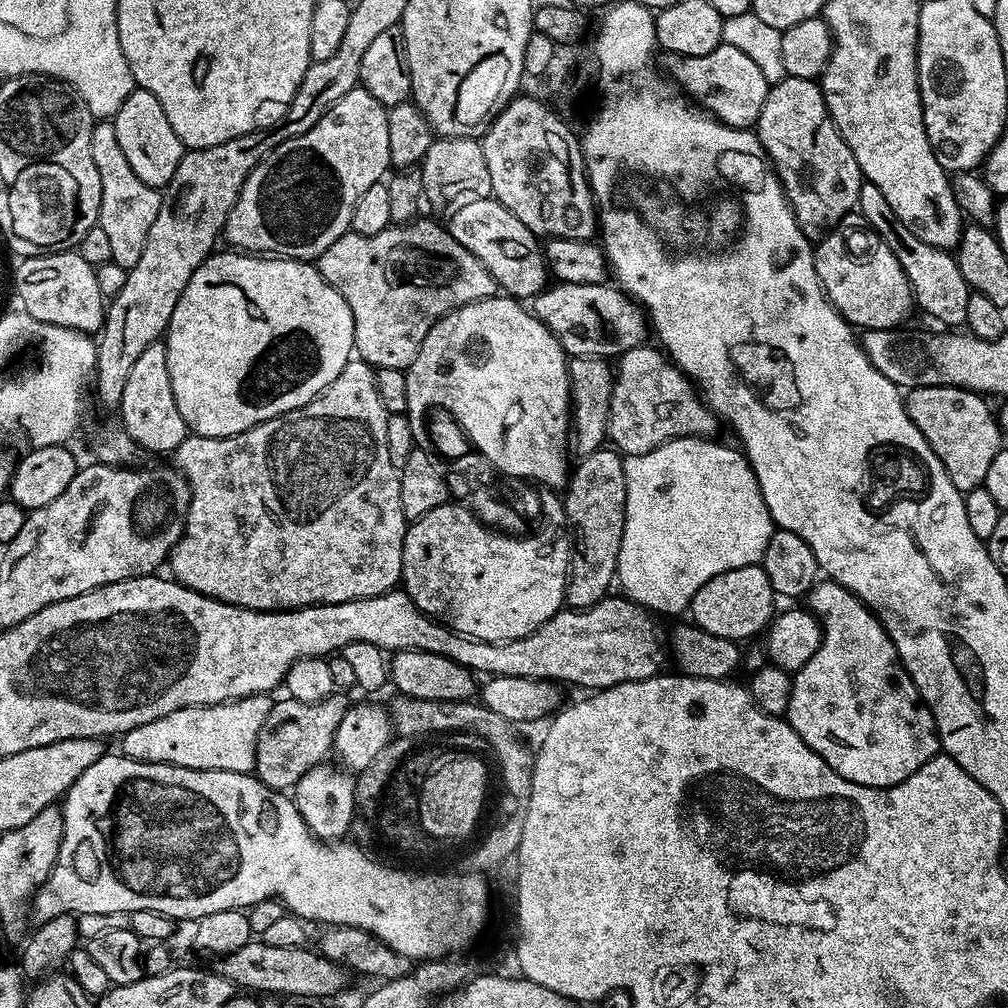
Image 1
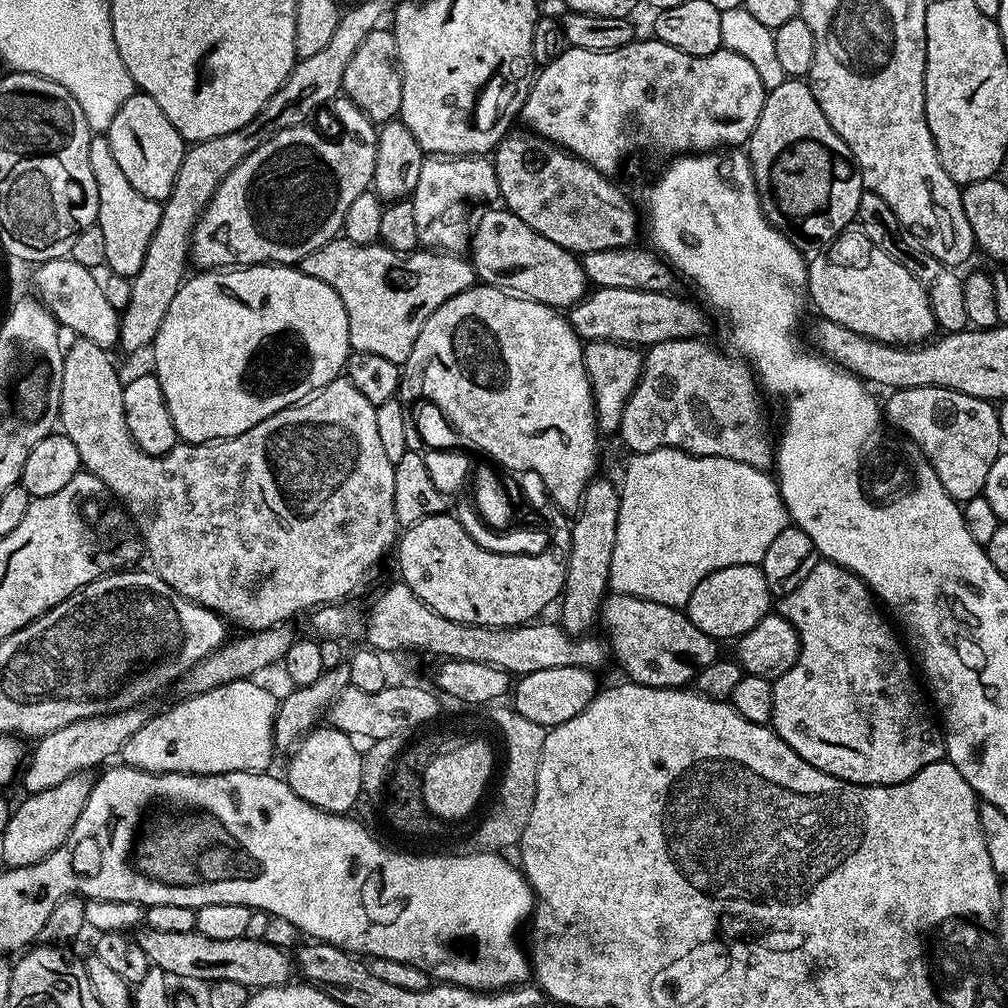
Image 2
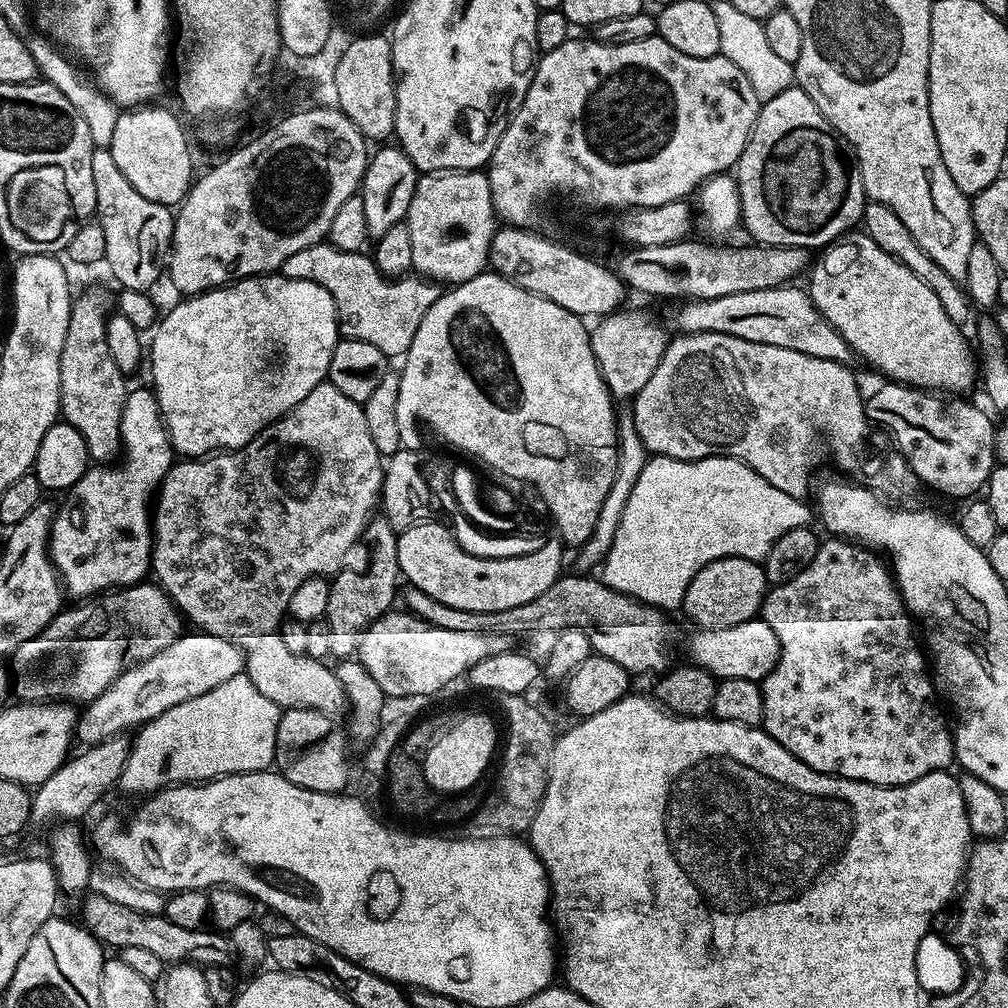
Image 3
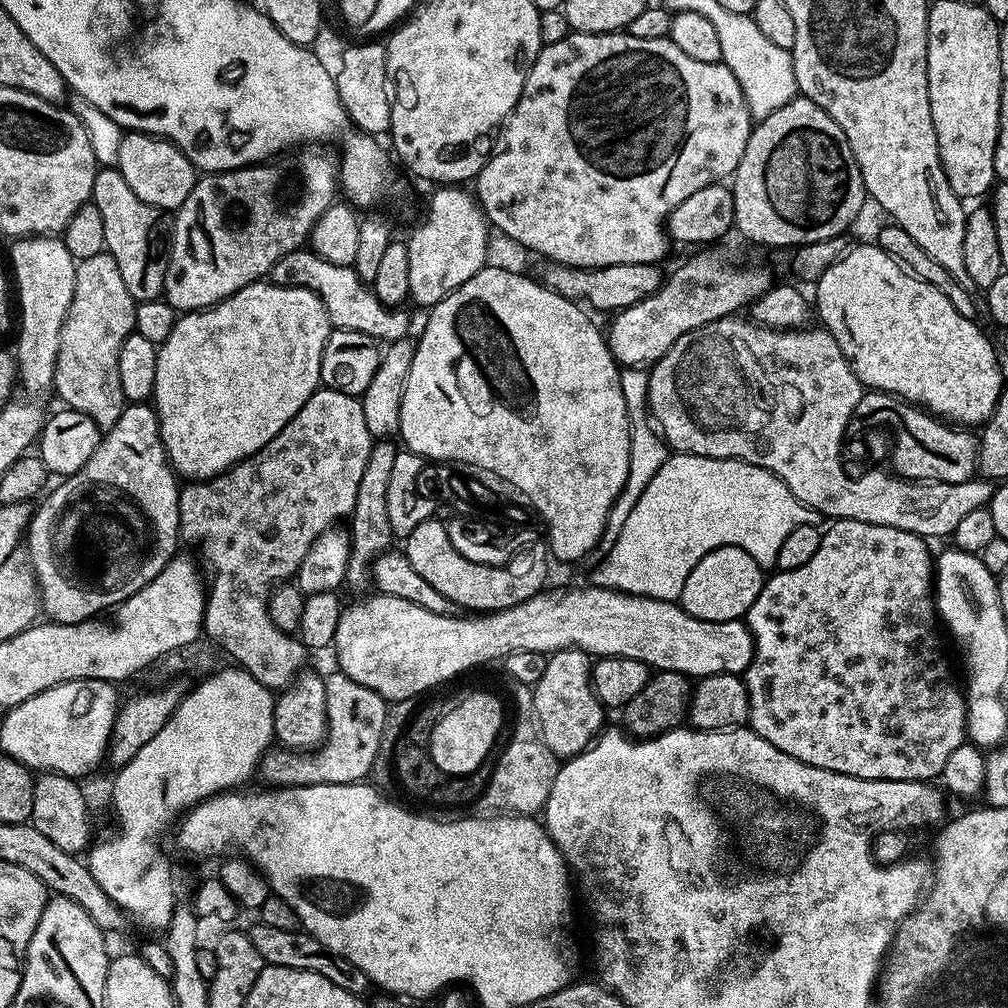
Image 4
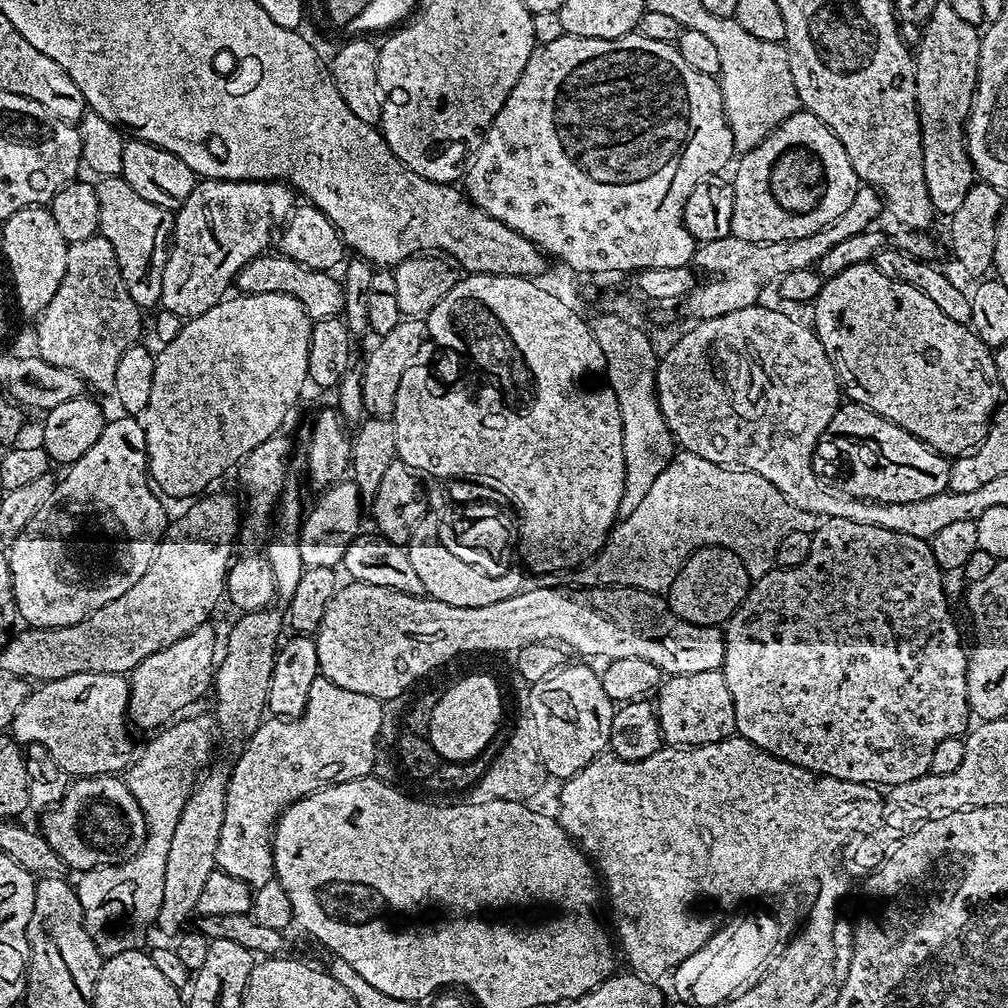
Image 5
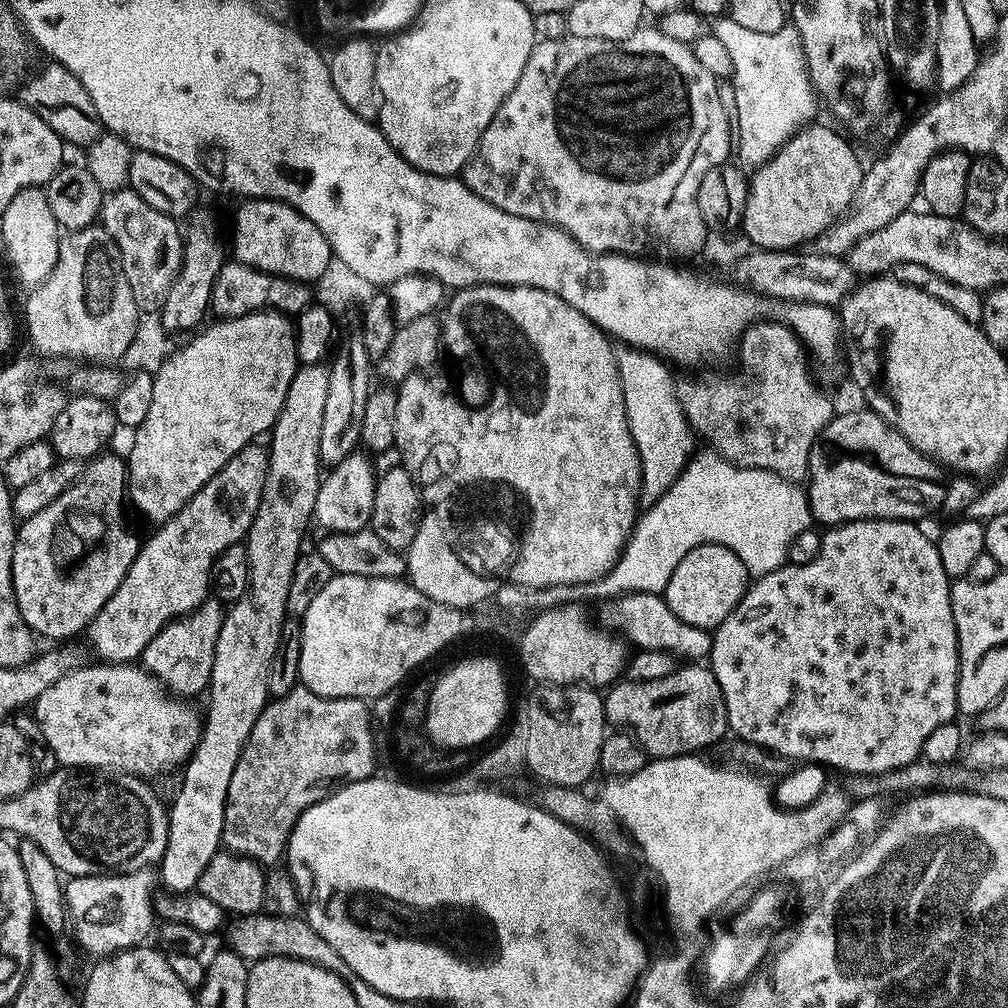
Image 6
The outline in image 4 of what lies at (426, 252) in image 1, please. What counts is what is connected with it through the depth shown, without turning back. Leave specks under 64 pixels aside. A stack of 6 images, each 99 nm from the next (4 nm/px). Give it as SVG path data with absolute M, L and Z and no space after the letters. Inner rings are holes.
M301 246L290 254L281 256L270 273L271 283L289 288L308 288L324 303L328 323L333 329L358 331L377 342L391 342L409 335L408 316L404 310L383 304L365 281L360 279L355 267L338 266L326 262L318 253Z

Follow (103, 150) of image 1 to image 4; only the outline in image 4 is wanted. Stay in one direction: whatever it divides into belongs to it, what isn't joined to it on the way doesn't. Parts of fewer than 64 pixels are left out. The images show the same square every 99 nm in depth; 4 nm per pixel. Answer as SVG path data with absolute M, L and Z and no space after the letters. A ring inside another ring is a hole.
M104 166L97 171L91 203L96 204L102 213L102 226L106 226L105 249L114 262L118 262L122 282L126 282L126 290L130 290L132 299L137 302L157 299L164 291L164 275L168 269L169 213L163 208L150 206L150 202L142 202L115 166Z

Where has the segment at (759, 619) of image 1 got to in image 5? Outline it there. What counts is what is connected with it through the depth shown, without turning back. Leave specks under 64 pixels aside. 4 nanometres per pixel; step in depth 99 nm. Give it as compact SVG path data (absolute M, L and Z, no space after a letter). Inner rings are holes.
M700 548L688 557L688 561L673 580L670 589L670 608L681 620L691 624L724 626L747 598L748 589L753 583L753 577L748 574L747 564L729 548Z

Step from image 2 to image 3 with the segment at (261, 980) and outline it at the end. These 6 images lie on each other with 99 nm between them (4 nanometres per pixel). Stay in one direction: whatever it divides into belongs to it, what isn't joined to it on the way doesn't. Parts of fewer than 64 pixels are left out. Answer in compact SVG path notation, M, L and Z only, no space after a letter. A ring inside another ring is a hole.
M92 894L89 897L84 904L82 924L105 949L119 950L126 946L134 946L137 950L146 950L150 954L155 954L157 958L162 958L168 966L185 963L209 968L233 963L232 942L223 931L204 932L203 927L178 926L175 922L170 922L167 916L158 912L130 910L130 906L110 902L110 898L99 894Z

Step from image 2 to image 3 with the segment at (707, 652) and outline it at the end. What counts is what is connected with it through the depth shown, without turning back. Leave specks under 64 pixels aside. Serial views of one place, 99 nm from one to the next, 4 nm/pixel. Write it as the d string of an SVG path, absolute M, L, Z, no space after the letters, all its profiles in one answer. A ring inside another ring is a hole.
M561 574L560 577L554 582L554 586L550 586L546 589L543 594L538 594L538 598L534 598L534 602L526 602L522 606L513 606L510 610L494 610L493 612L471 612L470 610L454 610L454 606L446 606L442 602L438 602L434 598L430 598L430 594L422 594L422 590L408 586L403 589L402 600L404 598L407 611L411 615L420 617L421 620L425 620L428 624L433 624L436 628L442 630L458 630L459 632L490 632L494 636L501 638L509 638L508 636L520 636L523 632L549 632L549 634L555 634L563 630L564 628L580 628L586 634L586 638L590 638L590 646L592 647L593 653L602 658L610 658L610 662L618 662L618 666L625 668L628 673L633 677L644 676L647 672L656 672L655 674L663 674L673 667L674 660L672 660L672 639L676 636L676 628L667 620L665 613L659 608L651 608L648 604L643 604L640 600L636 600L633 596L627 596L622 594L618 590L614 590L610 586L604 584L603 579L596 578L591 580L593 577L588 574Z

